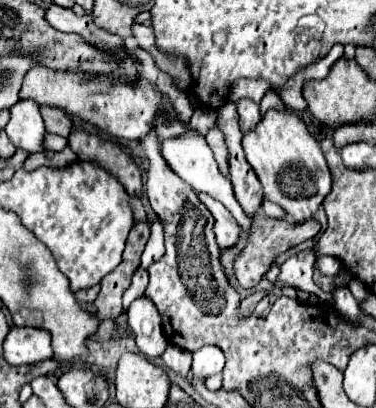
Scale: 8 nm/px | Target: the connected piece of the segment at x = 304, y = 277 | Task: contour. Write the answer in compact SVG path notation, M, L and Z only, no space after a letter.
M301 251L301 253L289 257L281 265L281 273L279 273L277 283L281 283L281 285L297 285L299 289L316 296L320 302L333 304L332 293L322 291L313 282L314 265L315 253L313 251Z

